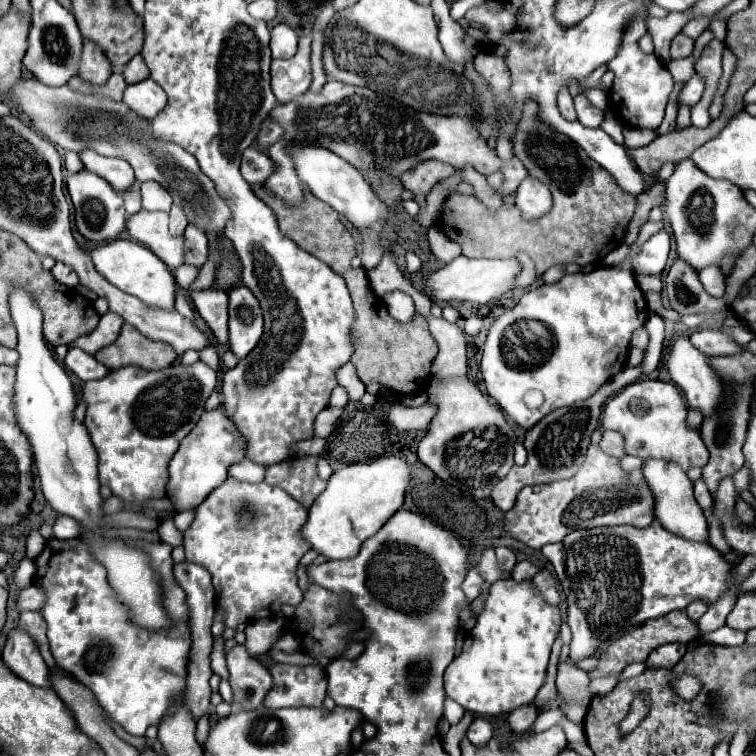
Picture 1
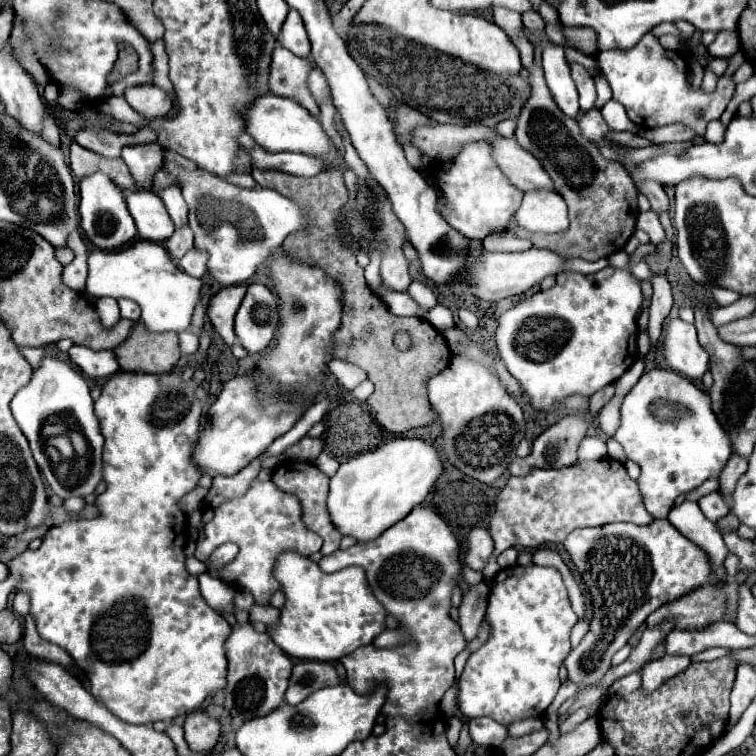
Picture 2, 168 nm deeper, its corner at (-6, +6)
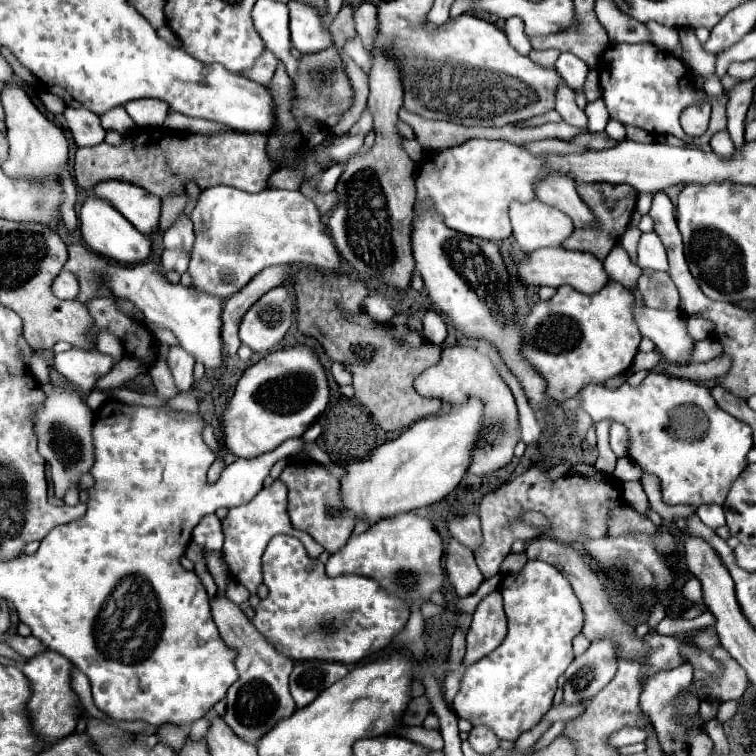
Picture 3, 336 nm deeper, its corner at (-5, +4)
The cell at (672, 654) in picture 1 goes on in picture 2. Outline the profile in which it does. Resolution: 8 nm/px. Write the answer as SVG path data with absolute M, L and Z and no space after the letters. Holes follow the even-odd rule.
M666 654L650 664L646 664L642 668L642 688L646 692L652 692L656 690L664 680L680 674L682 670L686 670L690 666L690 658L686 656L672 656L672 654Z

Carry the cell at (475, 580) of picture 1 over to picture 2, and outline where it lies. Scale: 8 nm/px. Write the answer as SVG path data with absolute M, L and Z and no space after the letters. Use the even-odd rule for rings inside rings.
M466 590L462 606L460 606L458 624L460 624L460 628L464 632L464 638L468 642L478 636L482 620L484 620L484 614L486 614L486 598L480 596L474 590Z

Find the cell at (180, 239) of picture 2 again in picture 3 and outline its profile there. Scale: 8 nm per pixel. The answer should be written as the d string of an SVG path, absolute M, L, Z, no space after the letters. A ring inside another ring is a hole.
M165 250L161 256L161 264L165 270L175 270L177 274L183 274L189 266L189 254L185 254L183 250Z

